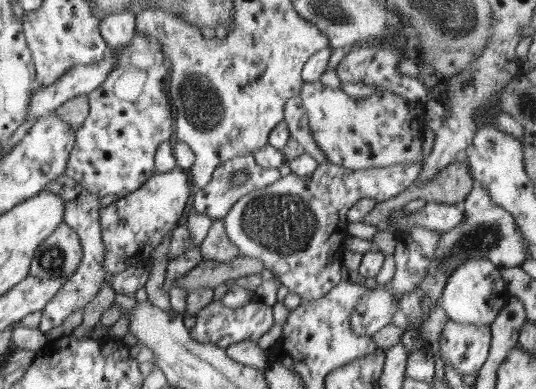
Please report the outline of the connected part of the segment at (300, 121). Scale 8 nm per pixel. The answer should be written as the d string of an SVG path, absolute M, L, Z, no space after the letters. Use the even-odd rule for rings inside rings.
M298 94L288 99L287 106L284 107L284 118L292 138L316 159L317 164L328 163L328 158L324 156L324 152L320 152L320 146L316 144L311 122L303 105L303 97Z

